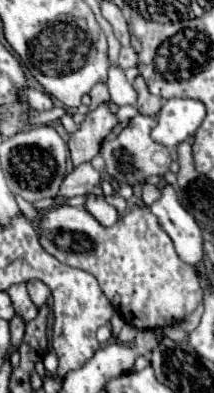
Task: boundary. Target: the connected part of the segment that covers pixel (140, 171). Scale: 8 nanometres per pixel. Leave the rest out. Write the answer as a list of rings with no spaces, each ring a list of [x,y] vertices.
[[[135,115],[129,125],[113,139],[103,141],[101,157],[105,159],[105,169],[113,177],[115,183],[127,183],[131,187],[139,187],[147,183],[149,177],[163,177],[171,167],[171,155],[167,147],[155,143],[151,139],[151,129],[155,127],[155,119],[147,115]]]

